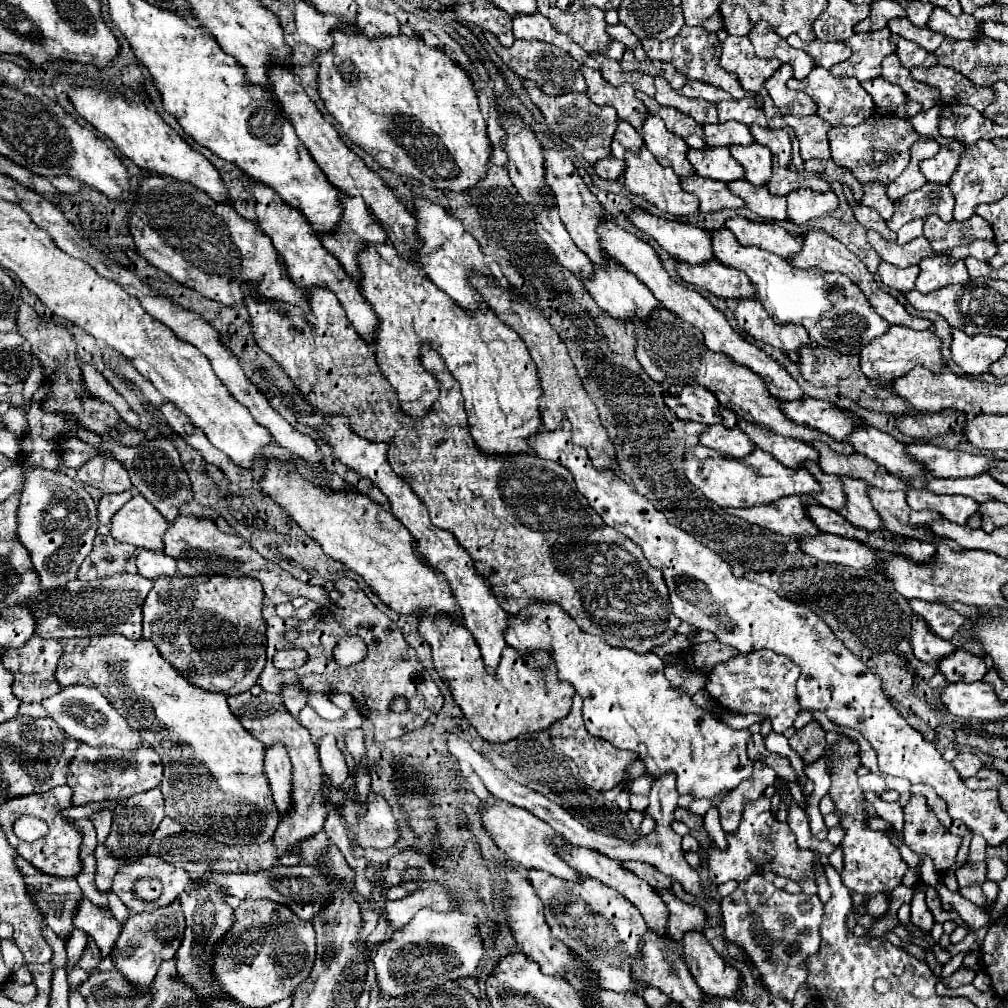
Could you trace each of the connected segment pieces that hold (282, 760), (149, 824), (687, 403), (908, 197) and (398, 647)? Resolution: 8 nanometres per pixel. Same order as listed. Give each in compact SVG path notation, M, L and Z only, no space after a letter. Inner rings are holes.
M272 743L264 749L264 769L270 781L270 789L280 813L290 809L290 779L292 779L292 765L288 759L288 749L282 743Z
M156 787L152 791L132 795L130 799L124 799L118 803L118 807L114 809L114 823L112 823L112 831L106 839L106 847L112 851L112 855L116 859L132 859L132 857L142 855L148 849L148 845L152 843L152 835L158 841L158 839L164 839L168 835L176 835L182 829L184 827L178 821L164 817L164 799L160 793L160 787Z
M672 385L666 393L668 407L676 413L676 417L684 421L698 421L698 423L720 423L728 429L738 425L736 413L732 409L726 409L716 401L716 397L700 387L700 385Z
M926 183L924 187L906 193L904 197L894 201L894 215L888 221L888 227L892 231L898 231L904 223L918 217L924 219L932 213L936 213L942 221L952 221L952 209L954 209L954 197L948 185Z
M342 577L334 581L334 589L340 591L340 599L336 603L328 603L320 607L306 623L296 621L296 619L286 619L278 617L274 613L274 607L268 605L264 609L264 619L268 625L266 637L268 637L268 661L264 671L260 673L260 685L264 691L274 691L280 693L282 683L298 685L300 689L306 691L316 691L316 693L336 693L344 691L354 697L354 707L372 721L374 725L374 739L376 741L388 741L402 737L418 727L422 727L434 713L442 709L442 693L438 685L432 681L428 671L420 665L416 659L408 659L406 653L416 653L402 637L402 631L398 625L386 617L360 589L360 585L354 579ZM288 629L298 629L298 639L296 643L286 643L284 635ZM346 635L358 635L366 641L368 645L368 657L356 665L350 667L340 667L334 661L334 645L346 637ZM278 649L302 649L308 653L308 659L302 667L292 669L292 671L280 671L272 665L272 655ZM404 697L406 699L406 711L396 713L392 711L392 701Z

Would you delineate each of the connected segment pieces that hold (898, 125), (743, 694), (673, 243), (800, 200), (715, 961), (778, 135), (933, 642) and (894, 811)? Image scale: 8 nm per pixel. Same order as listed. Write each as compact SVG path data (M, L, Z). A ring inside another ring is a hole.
M876 113L852 127L832 127L828 139L832 161L850 169L862 185L868 181L882 181L884 185L890 185L908 167L910 145L918 141L920 135L904 119Z
M758 649L752 653L738 653L728 663L718 663L710 669L706 691L708 695L730 713L756 713L768 717L774 733L784 733L792 727L800 705L796 701L796 681L800 669L792 665L786 657L772 653L768 649Z
M638 209L628 215L628 221L644 235L652 237L664 251L668 251L678 261L696 265L714 259L710 235L692 223L654 217Z
M796 189L786 197L788 197L788 217L796 225L802 225L814 217L828 215L838 205L838 197L832 189L826 193L818 193L812 189Z
M688 933L682 939L684 961L694 975L700 989L712 997L738 997L742 989L742 975L728 965L702 933Z
M750 125L750 131L754 135L754 141L760 145L766 145L772 155L778 157L778 163L784 167L790 163L790 137L784 129L770 129L760 125Z
M912 615L912 633L910 633L910 645L916 657L928 665L936 665L940 657L952 653L956 647L950 641L940 639L928 623L920 615Z
M866 793L866 801L874 807L876 815L880 815L886 821L892 821L894 831L902 841L902 805L900 803L886 803L880 797L876 797L874 793Z

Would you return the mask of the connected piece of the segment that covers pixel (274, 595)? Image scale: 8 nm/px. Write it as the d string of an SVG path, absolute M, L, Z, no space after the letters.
M180 515L170 525L170 529L164 533L164 553L174 557L178 563L180 575L228 575L228 577L254 577L262 583L266 597L272 605L292 601L298 595L314 597L314 593L320 593L320 599L326 601L324 589L310 589L310 585L298 581L288 571L284 571L274 561L264 559L244 537L222 533L218 525L212 519L200 519L190 515Z

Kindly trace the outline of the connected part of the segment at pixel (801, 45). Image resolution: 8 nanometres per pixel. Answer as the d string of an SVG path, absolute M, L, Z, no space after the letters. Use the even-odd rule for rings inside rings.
M788 35L786 37L788 45L794 47L794 49L802 49L806 51L814 61L816 65L824 67L824 69L830 69L832 65L836 63L842 63L846 57L850 57L850 49L844 45L844 43L836 43L836 41L820 41L820 39L814 39L810 43L804 43L798 35Z

